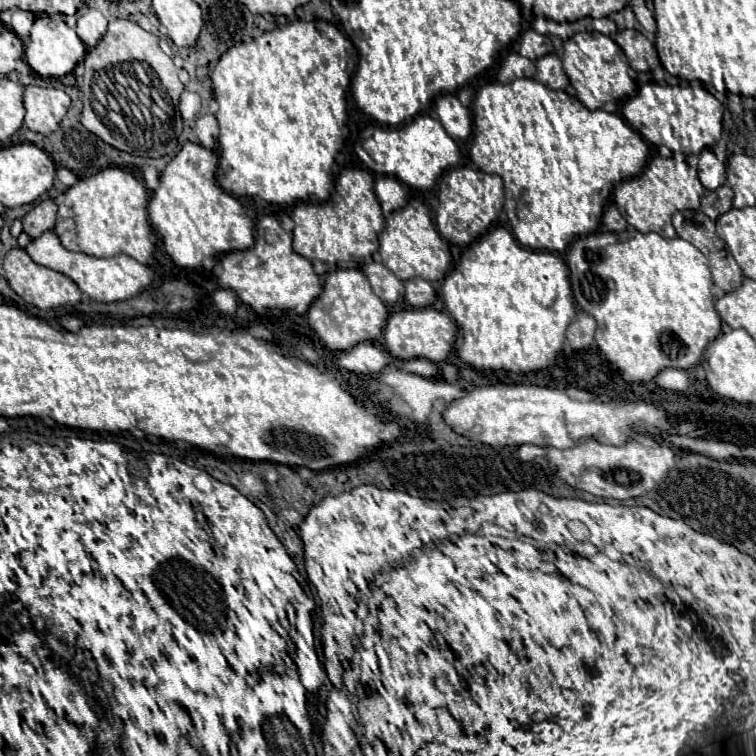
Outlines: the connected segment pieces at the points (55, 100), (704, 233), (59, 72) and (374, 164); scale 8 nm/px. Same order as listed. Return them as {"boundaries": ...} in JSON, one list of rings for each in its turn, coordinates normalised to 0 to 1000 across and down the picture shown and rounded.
{"boundaries":[[[[33,114],[33,167],[52,177],[67,177],[78,169],[78,161],[89,151],[94,132],[83,119]]],[[[903,278],[890,286],[890,299],[896,312],[914,320],[922,331],[938,344],[943,373],[959,386],[967,386],[980,378],[983,360],[964,336],[962,325],[946,310],[946,294],[938,291],[927,278]]],[[[57,19],[52,24],[46,24],[41,45],[38,45],[38,56],[33,61],[33,77],[38,82],[38,87],[57,103],[81,103],[86,98],[91,98],[99,85],[112,74],[115,63],[107,56],[107,50],[99,45],[97,37],[91,37],[83,24],[78,19]]],[[[554,151],[546,156],[544,164],[536,164],[536,167],[522,167],[522,169],[517,169],[517,167],[488,168],[493,177],[472,190],[472,196],[470,196],[472,206],[493,228],[522,233],[544,249],[570,251],[575,246],[578,235],[591,222],[597,222],[607,214],[604,188],[589,175],[586,164],[567,151]]]]}

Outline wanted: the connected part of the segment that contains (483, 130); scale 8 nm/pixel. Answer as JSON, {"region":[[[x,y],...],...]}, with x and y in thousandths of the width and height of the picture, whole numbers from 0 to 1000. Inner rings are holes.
{"region":[[[705,103],[639,114],[626,132],[626,153],[628,175],[623,212],[634,220],[634,225],[660,230],[665,235],[673,299],[681,315],[705,331],[747,333],[763,312],[790,304],[798,286],[798,272],[813,243],[843,233],[856,214],[856,188],[823,155],[800,146],[782,148],[750,122],[726,119]]]}

